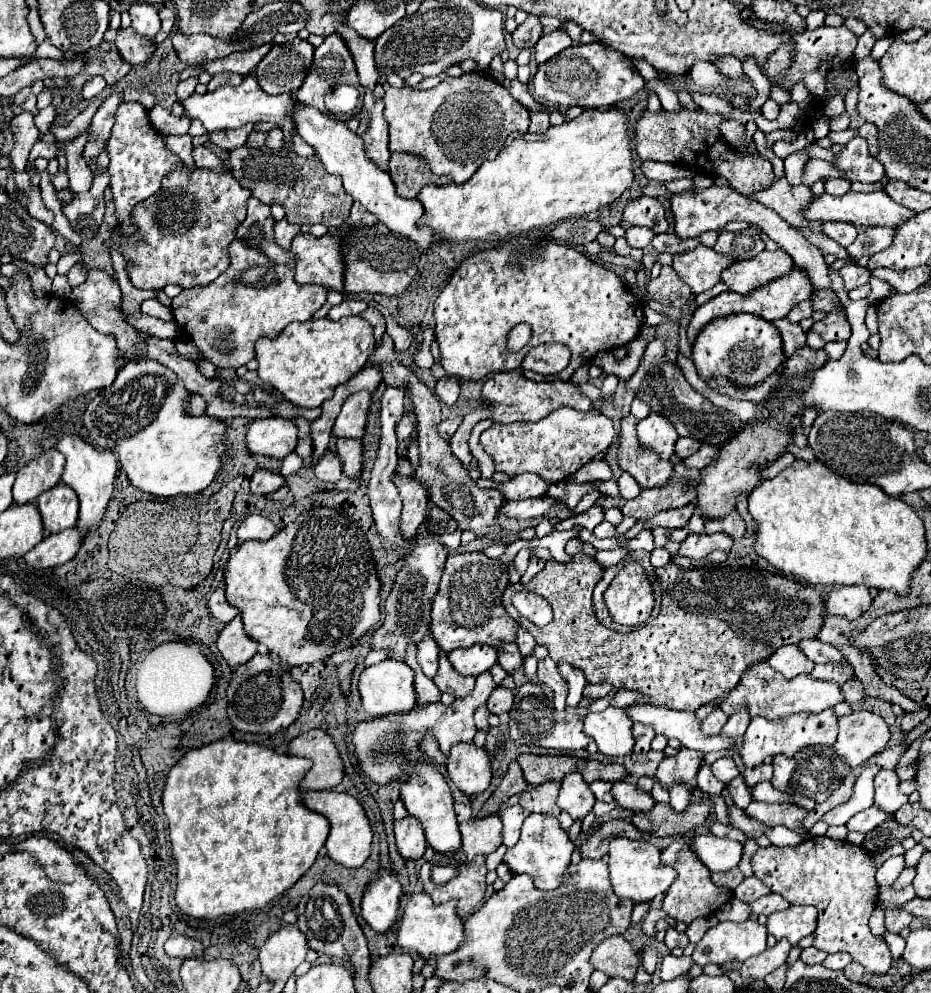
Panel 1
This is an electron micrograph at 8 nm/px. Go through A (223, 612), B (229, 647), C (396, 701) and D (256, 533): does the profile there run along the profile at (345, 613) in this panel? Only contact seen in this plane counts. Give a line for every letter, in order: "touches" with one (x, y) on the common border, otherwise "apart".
A: touches (231, 605)
B: touches (245, 630)
C: apart
D: touches (258, 540)

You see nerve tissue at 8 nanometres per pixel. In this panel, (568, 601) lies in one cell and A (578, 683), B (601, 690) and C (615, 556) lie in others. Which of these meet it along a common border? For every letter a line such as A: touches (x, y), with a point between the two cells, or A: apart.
A: touches (575, 667)
B: touches (602, 682)
C: touches (598, 563)

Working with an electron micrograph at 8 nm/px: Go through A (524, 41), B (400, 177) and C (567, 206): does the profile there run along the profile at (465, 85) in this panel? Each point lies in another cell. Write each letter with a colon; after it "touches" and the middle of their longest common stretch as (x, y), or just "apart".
A: apart
B: touches (426, 161)
C: touches (490, 159)

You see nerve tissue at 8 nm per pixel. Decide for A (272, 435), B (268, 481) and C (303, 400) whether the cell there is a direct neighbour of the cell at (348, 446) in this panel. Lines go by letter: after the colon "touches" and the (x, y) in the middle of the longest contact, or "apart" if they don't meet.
A: apart
B: apart
C: apart

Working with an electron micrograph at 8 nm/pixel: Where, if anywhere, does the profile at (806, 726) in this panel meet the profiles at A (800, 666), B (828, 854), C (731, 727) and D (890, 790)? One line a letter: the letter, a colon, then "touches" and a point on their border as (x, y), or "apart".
A: apart
B: apart
C: touches (745, 733)
D: apart

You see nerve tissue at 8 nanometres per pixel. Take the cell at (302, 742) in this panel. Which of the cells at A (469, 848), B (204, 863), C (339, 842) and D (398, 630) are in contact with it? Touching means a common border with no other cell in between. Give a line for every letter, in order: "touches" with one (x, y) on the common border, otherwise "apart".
A: apart
B: touches (306, 772)
C: touches (316, 790)
D: apart

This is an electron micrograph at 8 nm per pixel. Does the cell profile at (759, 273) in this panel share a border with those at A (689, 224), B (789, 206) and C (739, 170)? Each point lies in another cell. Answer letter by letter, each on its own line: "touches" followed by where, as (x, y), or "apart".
A: touches (789, 255)
B: apart
C: apart

